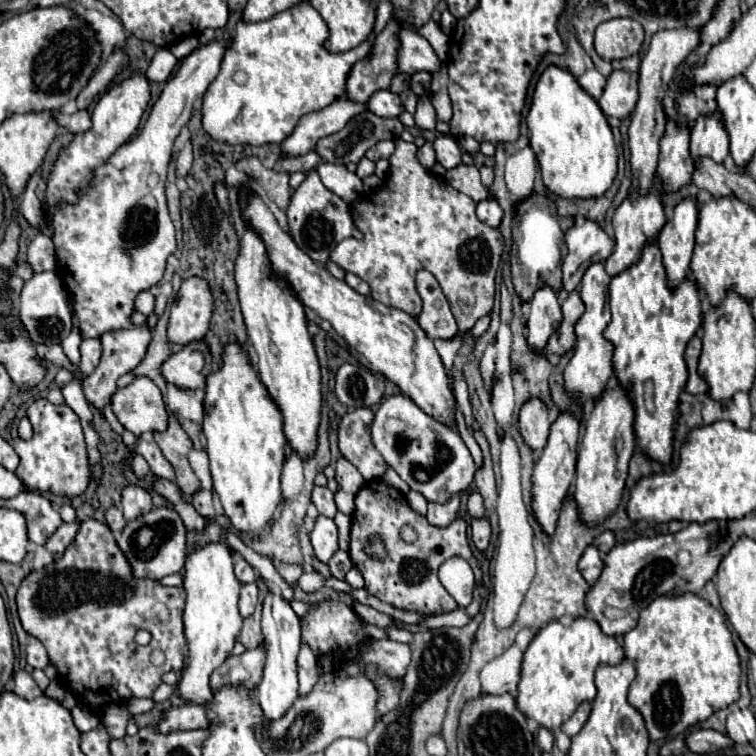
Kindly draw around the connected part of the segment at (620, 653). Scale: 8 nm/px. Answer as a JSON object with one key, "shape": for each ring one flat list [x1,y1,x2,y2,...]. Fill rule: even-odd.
{"shape":[[590,617,574,619,570,627,564,627,560,621,550,621,544,629,536,633,528,649,524,651,522,659,522,673,518,683,518,695,516,695,516,707,530,719,534,719,540,727,546,727,548,731,560,729,560,725,574,713,574,709,582,701,592,701,596,697,596,685,594,685,594,671,598,665,608,663,616,665,624,659,624,649,616,641,616,637,604,635]]}

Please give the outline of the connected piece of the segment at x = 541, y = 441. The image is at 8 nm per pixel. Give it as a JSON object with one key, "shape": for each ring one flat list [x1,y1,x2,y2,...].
{"shape":[[540,397,528,399,520,409,520,431,526,443,538,453,546,447,546,437,550,429,548,405]]}

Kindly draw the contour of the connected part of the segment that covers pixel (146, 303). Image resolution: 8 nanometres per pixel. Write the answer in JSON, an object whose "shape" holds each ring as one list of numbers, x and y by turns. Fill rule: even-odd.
{"shape":[[142,291,136,297,136,311,144,313,144,315,150,315,154,311,154,295,150,291]]}

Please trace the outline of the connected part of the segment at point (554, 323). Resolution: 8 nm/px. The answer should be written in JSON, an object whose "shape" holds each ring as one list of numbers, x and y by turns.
{"shape":[[542,285,532,301,532,311,528,317,528,345,534,349,542,349,544,343,548,341,548,337,558,329,560,321,562,321,562,309,558,303,558,295,552,287]]}

